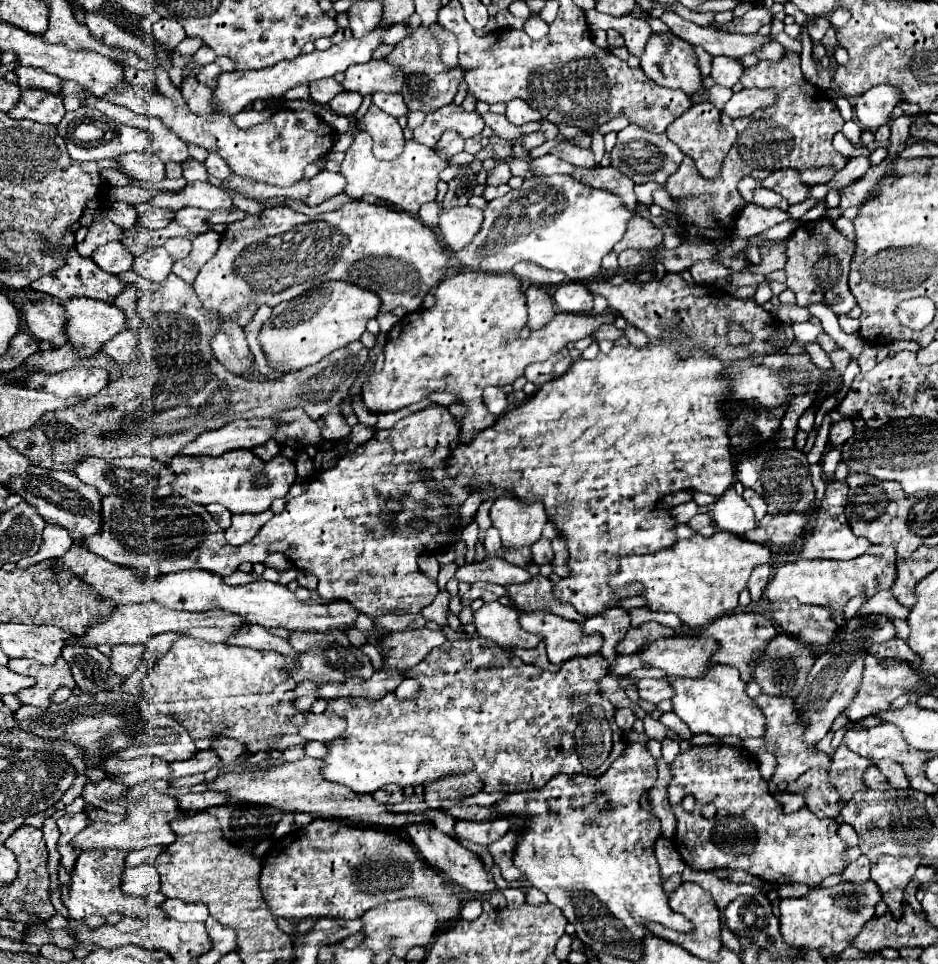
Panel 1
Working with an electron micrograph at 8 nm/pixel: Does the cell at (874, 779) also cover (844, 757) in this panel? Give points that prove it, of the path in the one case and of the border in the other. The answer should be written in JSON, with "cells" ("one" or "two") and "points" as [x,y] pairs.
{"cells":"two","points":[[865,789],[863,783],[863,773],[864,770],[868,769],[869,765],[873,764]]}

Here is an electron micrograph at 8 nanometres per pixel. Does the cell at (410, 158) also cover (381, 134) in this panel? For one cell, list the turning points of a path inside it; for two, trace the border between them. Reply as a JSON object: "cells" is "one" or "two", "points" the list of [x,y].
{"cells":"two","points":[[362,127],[370,134],[373,140],[373,153],[378,160],[395,160],[402,153],[405,141]]}

